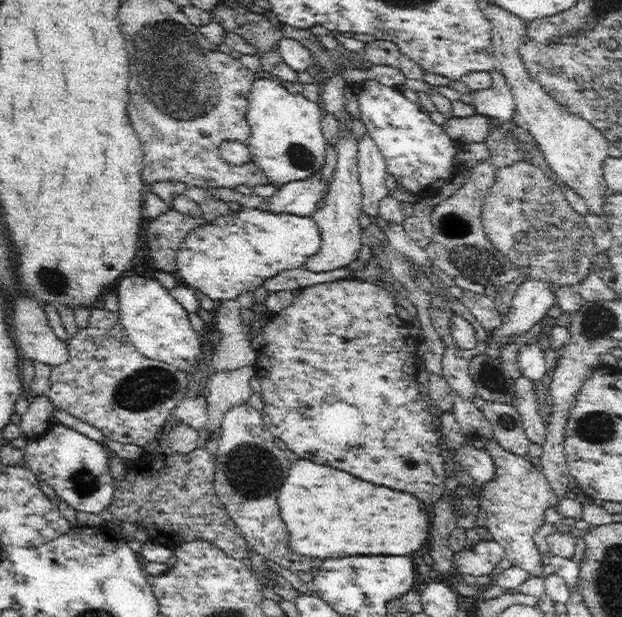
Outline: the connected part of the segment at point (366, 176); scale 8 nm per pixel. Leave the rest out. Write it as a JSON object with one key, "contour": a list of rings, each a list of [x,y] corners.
{"contour":[[[367,134],[358,145],[356,167],[361,205],[363,212],[369,217],[378,217],[380,203],[390,193],[386,186],[387,163]]]}

